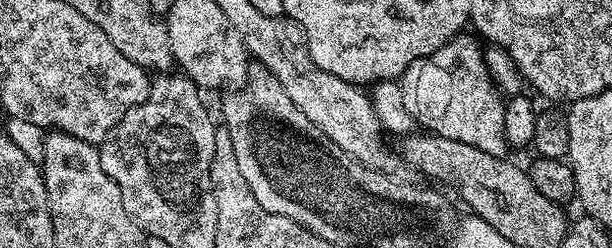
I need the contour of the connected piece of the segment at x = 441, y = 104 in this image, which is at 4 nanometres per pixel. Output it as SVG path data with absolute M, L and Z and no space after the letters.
M467 35L453 37L426 60L414 60L403 71L401 87L405 110L409 110L416 125L428 133L444 136L453 142L465 142L465 146L477 146L477 150L485 150L485 154L506 157L509 145L505 134L505 96L492 80L491 71L487 69L484 45L479 45L473 37Z

